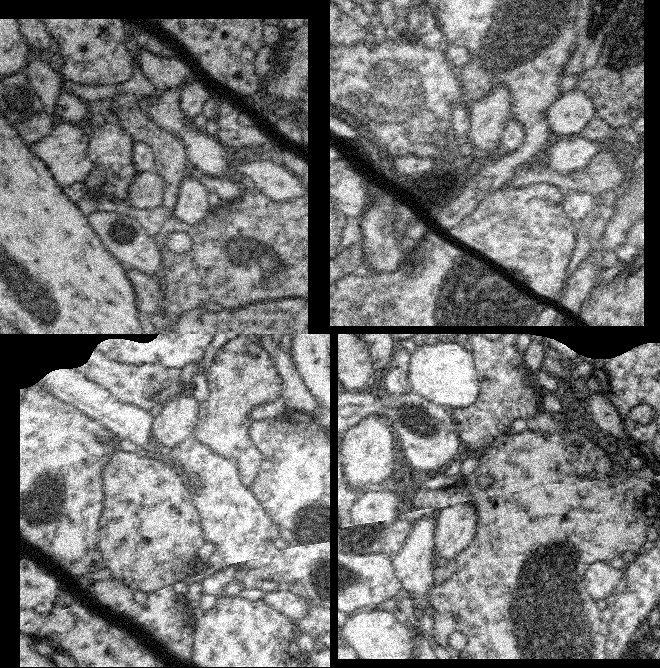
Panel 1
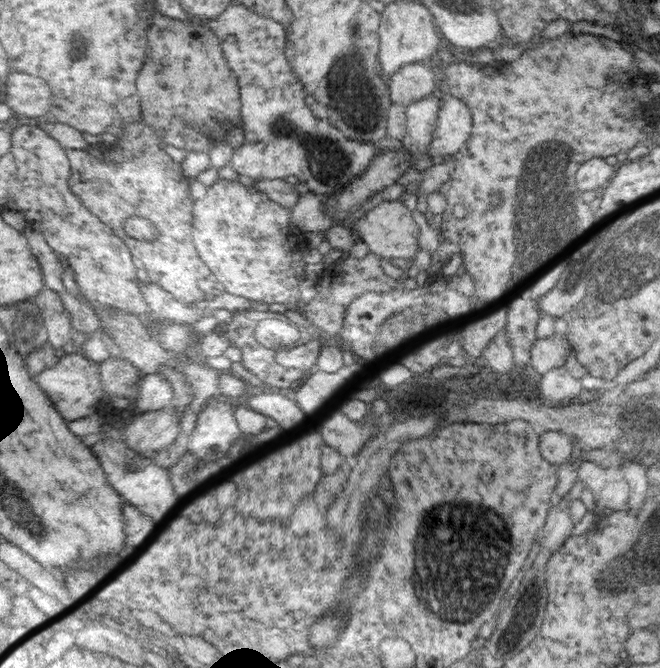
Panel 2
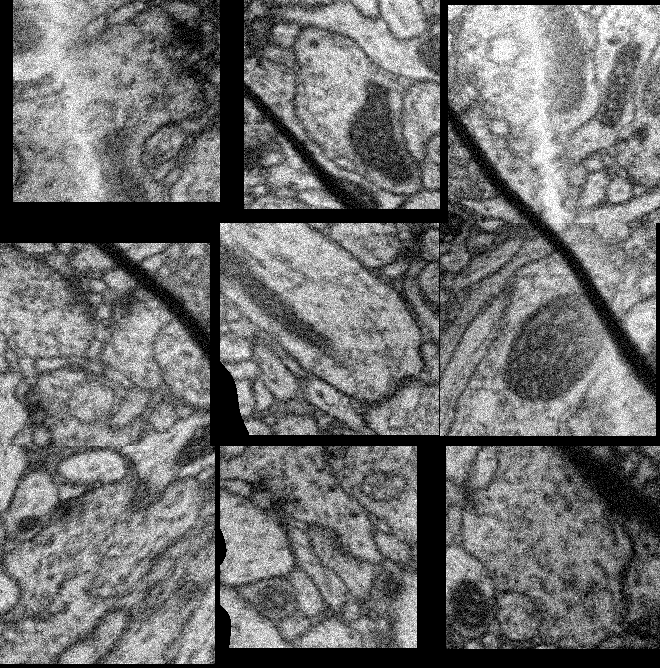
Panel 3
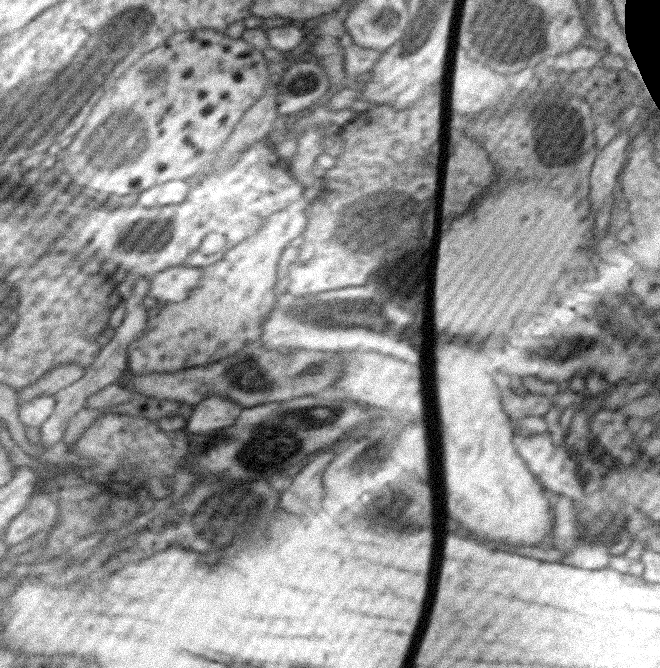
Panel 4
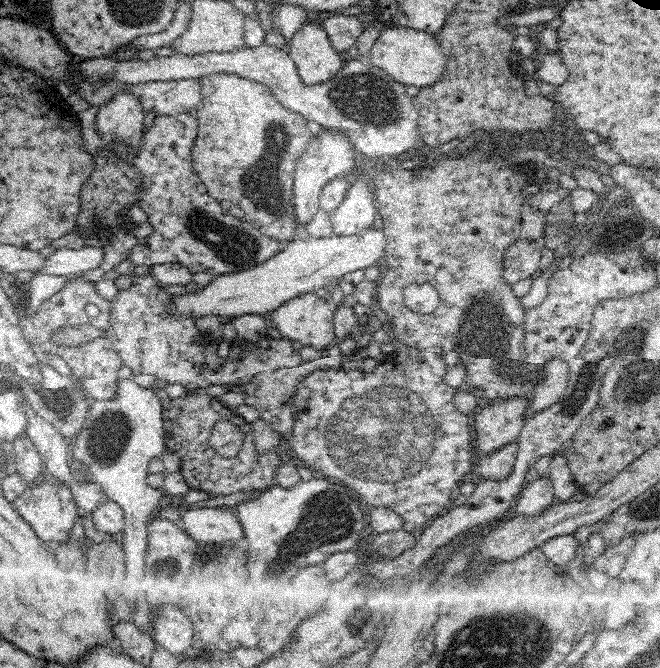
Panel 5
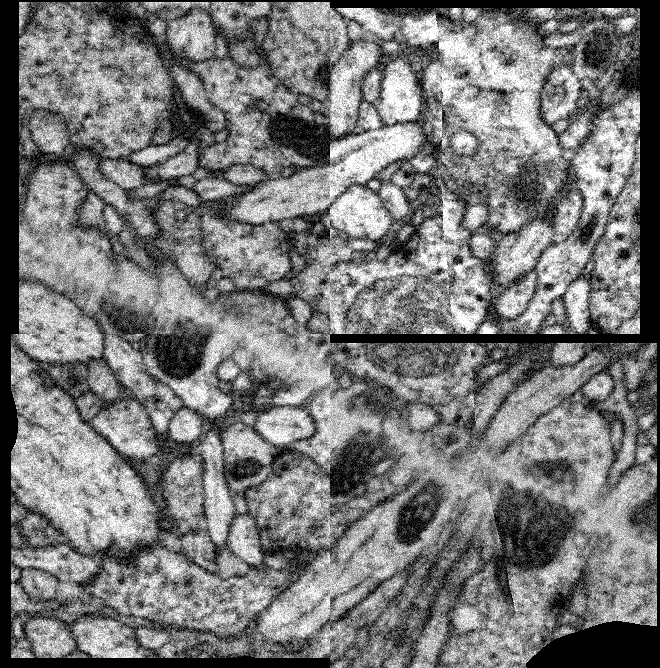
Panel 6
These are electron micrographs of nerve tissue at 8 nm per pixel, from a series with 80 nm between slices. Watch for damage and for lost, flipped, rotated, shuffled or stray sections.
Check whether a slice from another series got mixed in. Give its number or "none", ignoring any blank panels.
4

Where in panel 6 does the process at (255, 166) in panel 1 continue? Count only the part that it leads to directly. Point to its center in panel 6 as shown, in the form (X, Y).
(282, 426)

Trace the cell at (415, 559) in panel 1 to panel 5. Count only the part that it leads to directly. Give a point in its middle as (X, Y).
(359, 212)

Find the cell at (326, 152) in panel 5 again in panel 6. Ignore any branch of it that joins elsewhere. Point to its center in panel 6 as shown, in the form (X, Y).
(345, 95)

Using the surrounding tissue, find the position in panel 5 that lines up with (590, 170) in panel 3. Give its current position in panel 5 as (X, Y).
(540, 467)

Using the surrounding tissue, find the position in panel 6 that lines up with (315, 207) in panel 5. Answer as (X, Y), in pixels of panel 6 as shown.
(356, 100)

